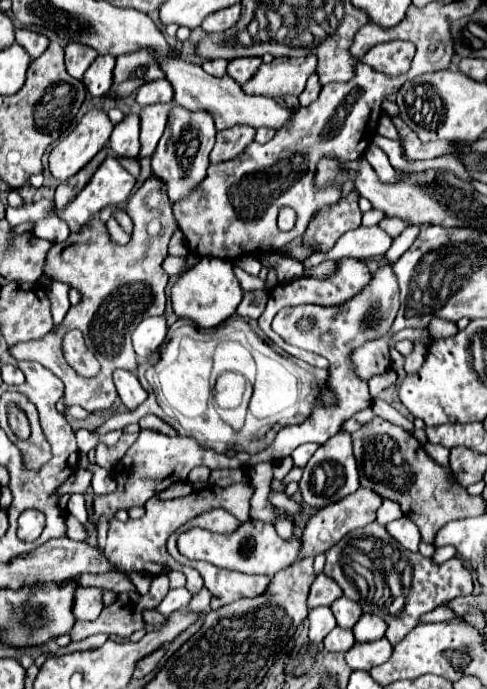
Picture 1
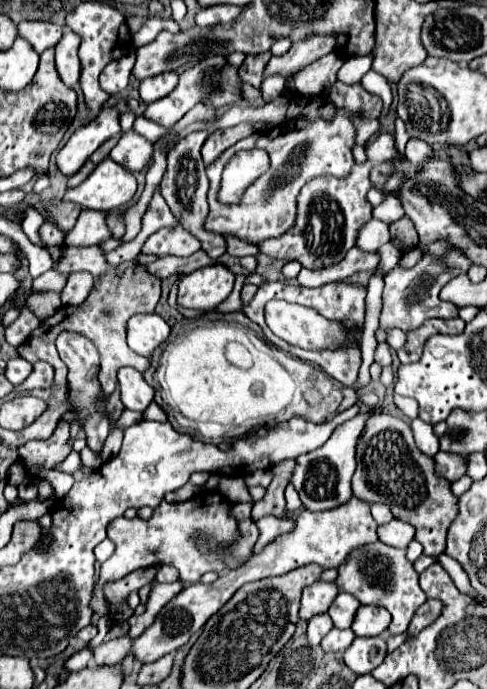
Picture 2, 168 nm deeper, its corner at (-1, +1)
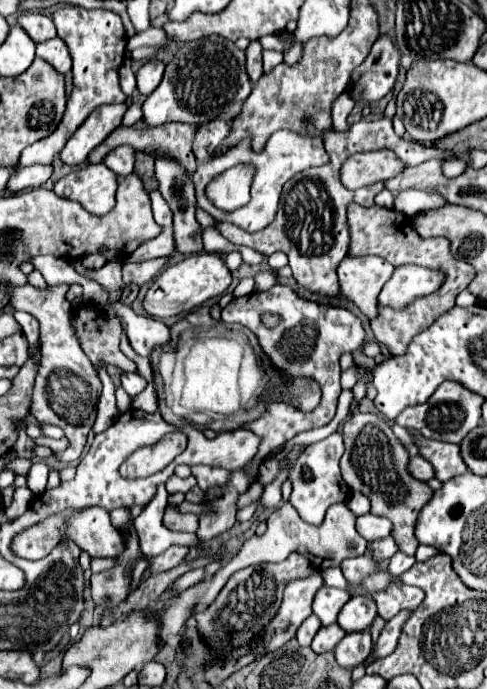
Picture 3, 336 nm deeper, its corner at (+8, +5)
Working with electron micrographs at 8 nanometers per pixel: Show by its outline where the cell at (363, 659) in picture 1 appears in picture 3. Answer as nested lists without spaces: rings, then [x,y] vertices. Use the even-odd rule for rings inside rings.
[[[358,631],[358,633],[346,633],[346,637],[336,645],[334,655],[342,667],[352,669],[364,663],[370,651],[372,651],[370,631]]]

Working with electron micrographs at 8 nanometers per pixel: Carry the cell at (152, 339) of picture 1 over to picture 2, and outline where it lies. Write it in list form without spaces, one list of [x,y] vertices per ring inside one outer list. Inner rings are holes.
[[[137,313],[129,319],[127,325],[127,343],[129,347],[149,357],[155,347],[159,347],[169,337],[169,325],[167,321],[157,313]]]

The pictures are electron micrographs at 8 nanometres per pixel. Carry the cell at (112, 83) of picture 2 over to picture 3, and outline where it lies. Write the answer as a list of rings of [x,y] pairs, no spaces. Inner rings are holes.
[[[130,59],[124,61],[124,67],[120,69],[120,85],[122,85],[122,91],[130,97],[130,93],[136,89],[136,79],[134,79],[134,73],[130,69]]]

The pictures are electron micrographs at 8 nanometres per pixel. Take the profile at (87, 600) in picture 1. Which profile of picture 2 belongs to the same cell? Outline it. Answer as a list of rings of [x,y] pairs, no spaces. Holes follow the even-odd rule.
[[[201,491],[193,499],[183,501],[183,503],[167,503],[161,501],[159,507],[153,511],[151,519],[143,521],[139,517],[127,519],[127,517],[117,517],[109,523],[107,527],[107,537],[115,543],[115,553],[101,565],[99,569],[99,581],[95,583],[93,597],[89,601],[89,607],[93,615],[97,617],[107,617],[111,603],[107,601],[103,593],[103,585],[113,583],[123,579],[125,575],[133,573],[135,569],[141,567],[157,567],[157,565],[171,565],[177,567],[181,573],[183,583],[197,583],[203,573],[207,571],[219,571],[219,561],[215,555],[201,555],[199,549],[195,549],[191,535],[195,531],[207,531],[211,533],[217,543],[227,547],[233,537],[237,535],[237,521],[231,515],[233,511],[231,501],[227,501],[219,491]]]

